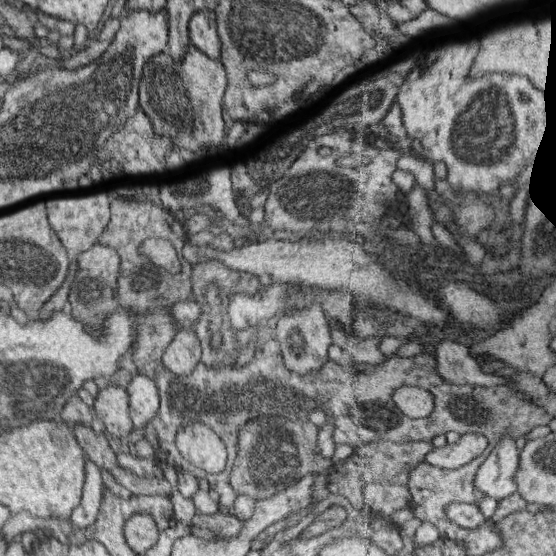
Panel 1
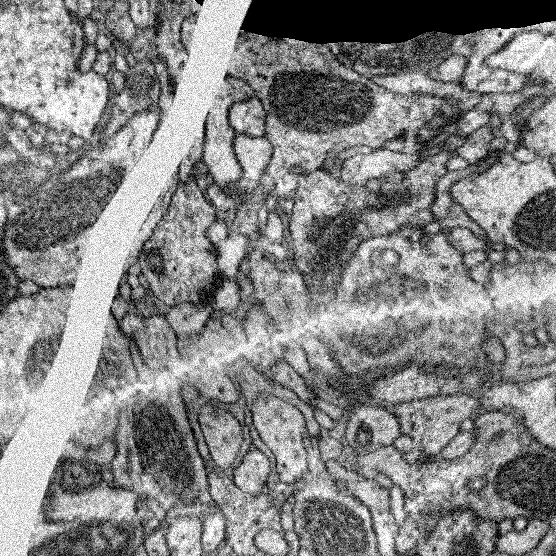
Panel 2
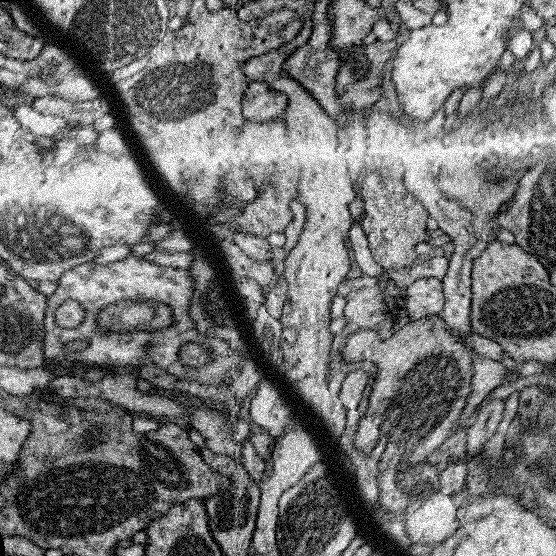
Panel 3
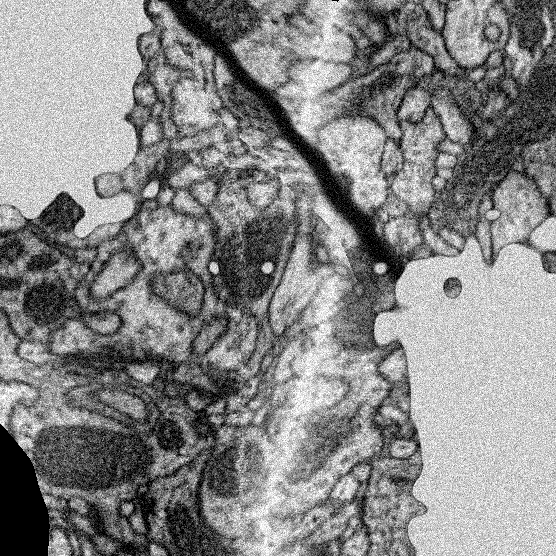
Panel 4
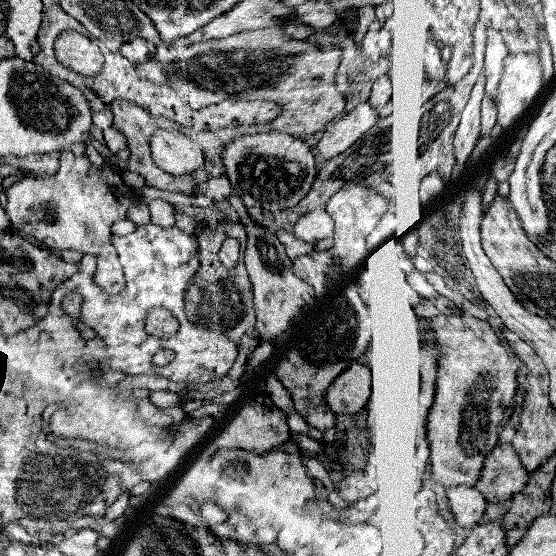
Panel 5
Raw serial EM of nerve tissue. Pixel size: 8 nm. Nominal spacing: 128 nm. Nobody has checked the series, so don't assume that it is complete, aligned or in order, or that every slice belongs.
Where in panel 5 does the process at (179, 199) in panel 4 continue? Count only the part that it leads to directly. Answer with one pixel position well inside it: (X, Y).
(162, 215)

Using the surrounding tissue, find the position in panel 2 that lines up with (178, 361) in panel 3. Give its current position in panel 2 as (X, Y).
(470, 357)

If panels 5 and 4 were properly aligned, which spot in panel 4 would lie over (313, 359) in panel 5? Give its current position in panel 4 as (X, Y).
(358, 334)

